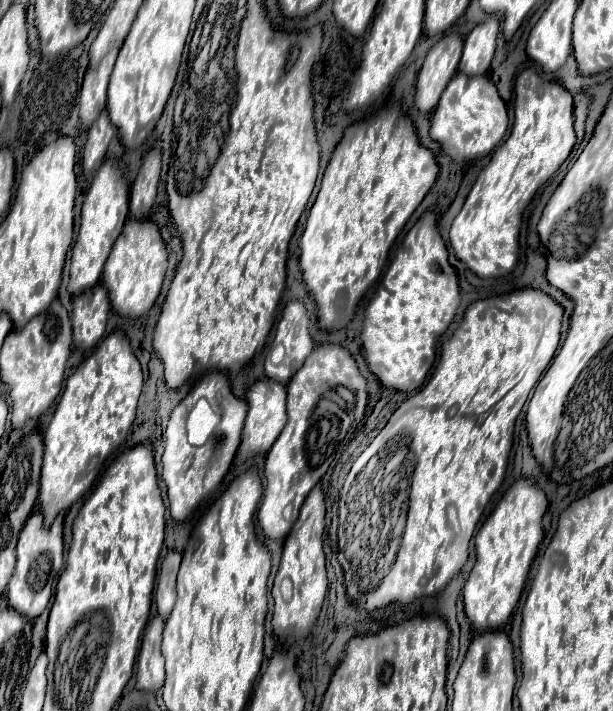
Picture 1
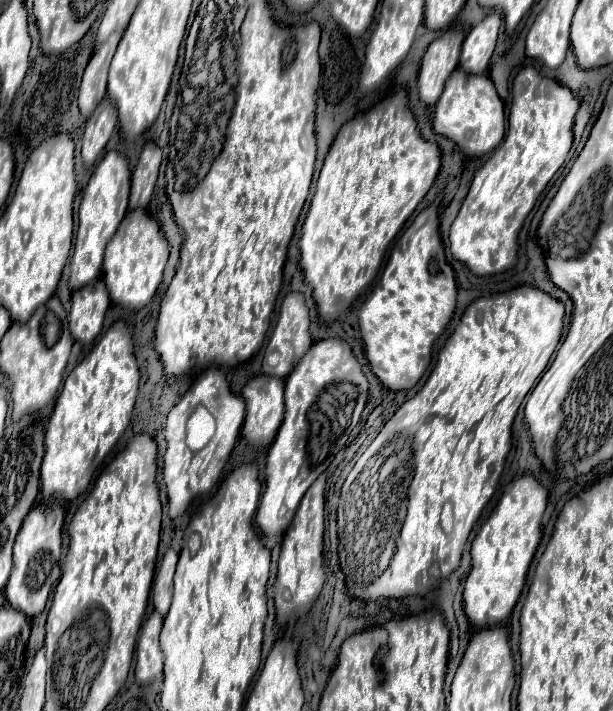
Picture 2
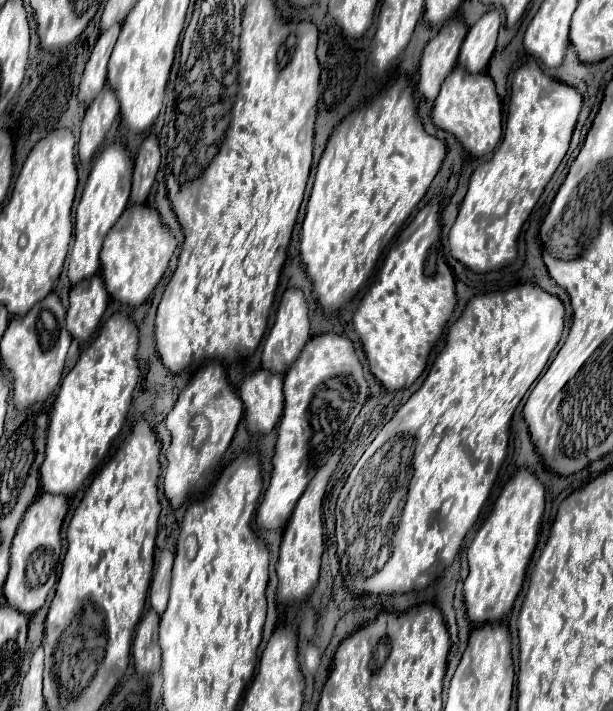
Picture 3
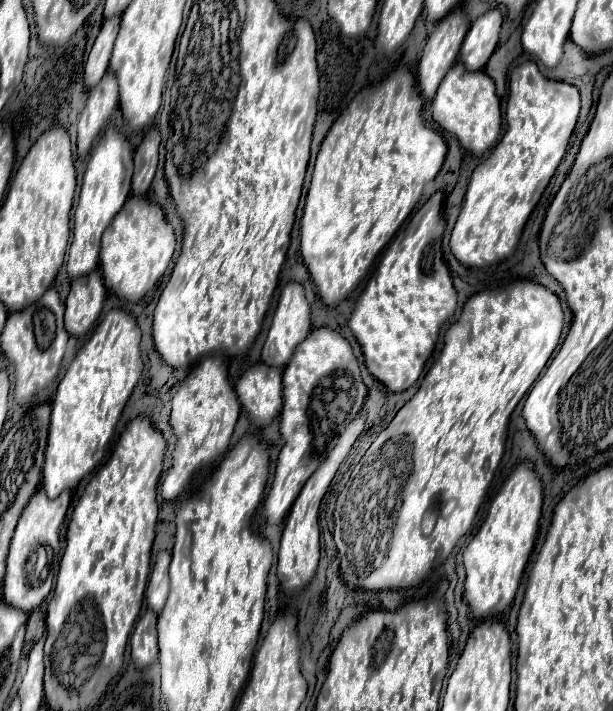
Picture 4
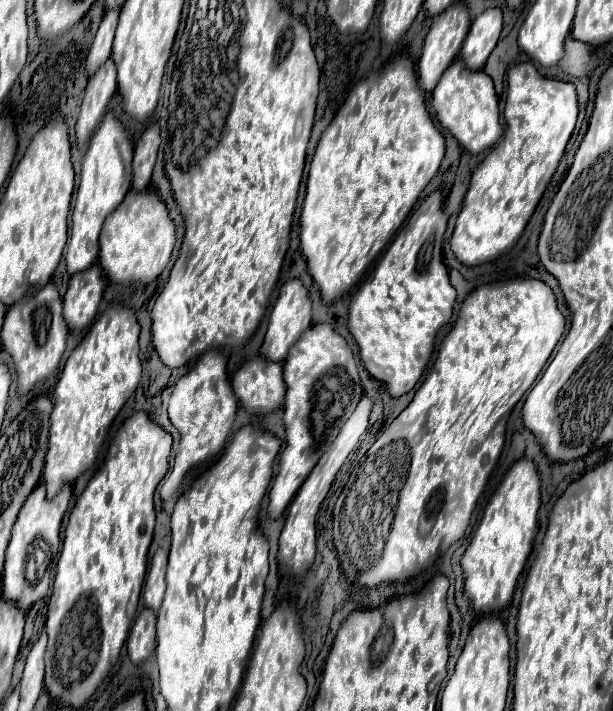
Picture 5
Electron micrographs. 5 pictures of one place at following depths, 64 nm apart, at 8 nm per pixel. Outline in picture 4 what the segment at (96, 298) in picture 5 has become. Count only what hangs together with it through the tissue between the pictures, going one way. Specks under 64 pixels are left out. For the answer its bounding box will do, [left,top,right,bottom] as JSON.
[64,270,106,336]

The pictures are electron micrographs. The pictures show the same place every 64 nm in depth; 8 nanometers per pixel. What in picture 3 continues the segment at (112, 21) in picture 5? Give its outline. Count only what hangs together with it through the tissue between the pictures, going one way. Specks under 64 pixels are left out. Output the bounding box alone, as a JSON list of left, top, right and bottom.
[78,24,120,106]

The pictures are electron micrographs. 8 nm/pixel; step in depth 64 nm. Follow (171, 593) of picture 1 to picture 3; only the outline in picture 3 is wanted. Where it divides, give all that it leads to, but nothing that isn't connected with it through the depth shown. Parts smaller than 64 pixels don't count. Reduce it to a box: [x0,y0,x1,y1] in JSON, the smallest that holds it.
[150,550,174,614]

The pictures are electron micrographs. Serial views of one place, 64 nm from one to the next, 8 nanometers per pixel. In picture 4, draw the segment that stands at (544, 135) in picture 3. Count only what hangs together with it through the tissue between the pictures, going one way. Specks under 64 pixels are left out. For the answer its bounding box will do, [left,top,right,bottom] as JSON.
[450,62,580,268]

